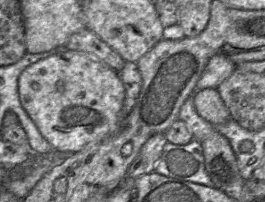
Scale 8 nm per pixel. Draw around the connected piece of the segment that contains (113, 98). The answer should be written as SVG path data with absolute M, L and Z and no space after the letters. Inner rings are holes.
M67 50L41 59L26 67L18 78L18 93L22 107L32 119L53 151L81 151L90 143L100 142L119 129L125 88L118 72L87 53Z

